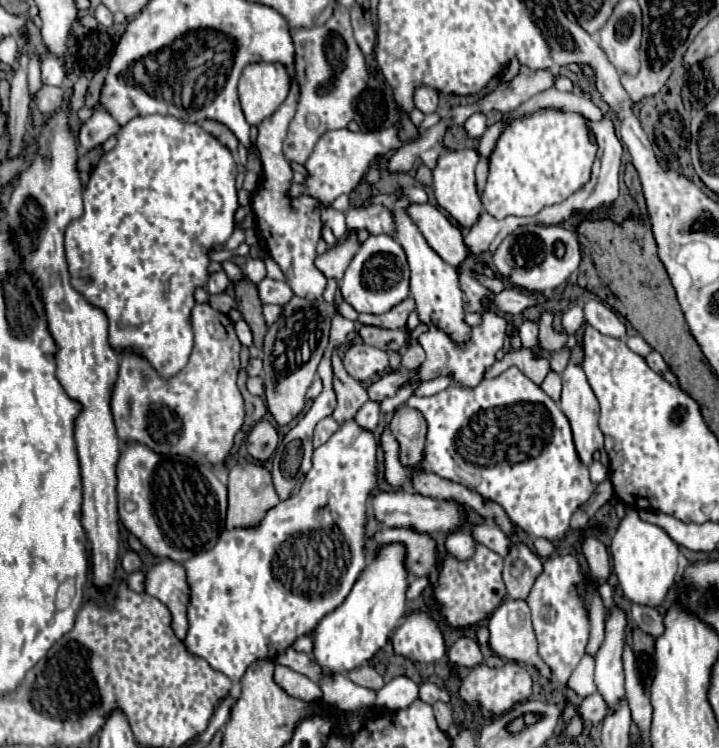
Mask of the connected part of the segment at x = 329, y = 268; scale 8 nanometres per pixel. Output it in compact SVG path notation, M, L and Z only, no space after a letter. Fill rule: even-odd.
M349 232L349 236L335 244L333 248L329 248L325 254L317 256L315 260L315 266L327 276L327 278L333 278L333 280L341 280L343 278L343 272L347 270L351 258L355 256L355 252L359 250L359 240L357 240L357 232Z

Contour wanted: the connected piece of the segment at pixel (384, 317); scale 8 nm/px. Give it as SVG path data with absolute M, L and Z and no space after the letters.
M405 298L405 302L393 306L393 310L385 314L359 314L361 324L371 324L371 326L381 326L381 328L405 328L407 316L415 310L413 298Z

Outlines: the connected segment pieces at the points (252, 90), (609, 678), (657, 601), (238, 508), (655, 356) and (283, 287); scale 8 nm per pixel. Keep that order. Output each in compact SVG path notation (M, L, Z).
M257 62L245 66L239 80L239 100L245 120L257 126L269 118L287 98L289 74L283 64Z
M617 606L611 608L611 614L605 622L605 642L595 656L595 684L597 692L603 696L607 714L625 698L623 688L623 644L625 644L625 612Z
M629 512L625 520L619 524L613 540L611 540L611 558L613 572L617 574L623 596L633 604L643 604L651 608L659 608L665 604L665 594L669 594L673 582L677 580L677 544L655 524L643 522L637 512Z
M245 460L243 464L235 464L229 470L229 510L227 510L227 528L237 528L237 526L253 526L257 524L263 514L273 508L275 504L279 504L279 496L273 488L273 480L271 480L271 472L253 460Z
M651 352L645 360L647 360L649 368L651 368L651 370L655 370L657 374L663 374L663 372L665 372L665 368L667 368L667 364L665 364L665 360L661 358L661 354L659 354L659 352Z
M263 278L261 282L255 284L255 288L257 288L263 304L281 304L283 306L293 296L287 282L279 282L279 280L271 280L271 278Z

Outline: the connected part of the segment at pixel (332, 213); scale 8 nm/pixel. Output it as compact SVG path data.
M325 204L321 208L321 220L325 226L329 226L335 234L337 240L343 240L345 238L345 232L347 232L347 226L345 226L345 214L343 212L337 212L335 208L331 208L329 204Z

